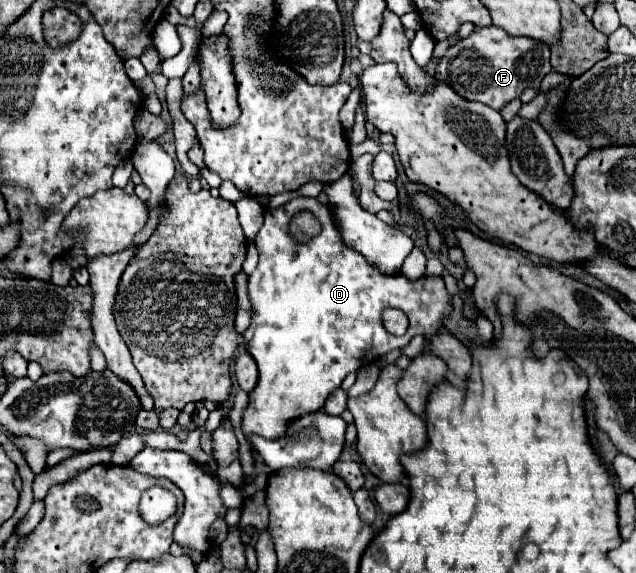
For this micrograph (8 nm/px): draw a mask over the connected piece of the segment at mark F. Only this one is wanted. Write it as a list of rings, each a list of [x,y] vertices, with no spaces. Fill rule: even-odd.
[[[475,27],[475,31],[449,47],[445,57],[439,59],[435,75],[457,95],[469,101],[479,101],[501,111],[511,99],[517,99],[527,87],[539,91],[543,77],[551,71],[549,65],[549,47],[541,41],[533,41],[529,37],[511,37],[503,29],[491,27]]]

